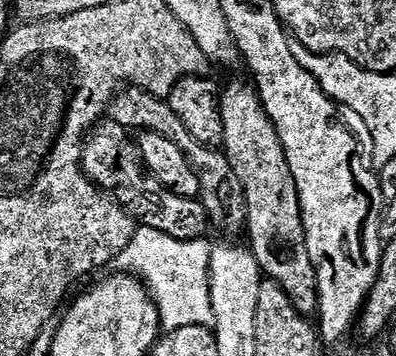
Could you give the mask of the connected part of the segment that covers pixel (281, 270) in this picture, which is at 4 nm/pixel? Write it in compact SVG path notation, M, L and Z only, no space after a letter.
M232 82L228 87L225 85L220 96L220 107L224 129L222 151L245 190L248 209L246 238L249 238L247 241L252 255L256 257L261 271L280 285L282 292L290 298L290 304L294 304L300 314L315 315L320 308L316 273L304 235L298 184L294 184L294 172L290 172L278 132L260 103L260 95L249 83L248 86L244 82Z

